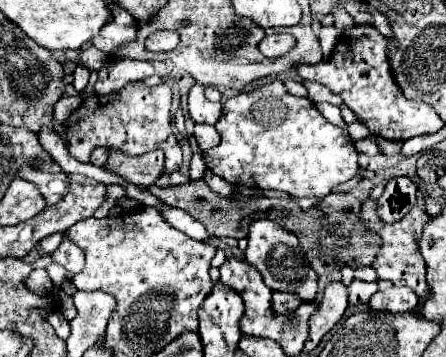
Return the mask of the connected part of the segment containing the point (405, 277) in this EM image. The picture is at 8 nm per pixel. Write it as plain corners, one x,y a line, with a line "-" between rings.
365,199
361,211
359,211
359,219
365,223
365,227
369,227
375,235
381,237
381,247
379,253
375,255
375,261
371,263
371,267
377,271
379,279
389,279
393,285
403,285
413,289
419,297
423,297
427,293
427,281
425,281
425,273
427,267
423,263
423,255
419,255
417,249
417,241
421,235
421,229
425,225
425,221
429,219
429,215
419,209
413,207
401,221
393,223
393,225
385,225
379,221
379,217
375,215
375,207
373,207
373,199

